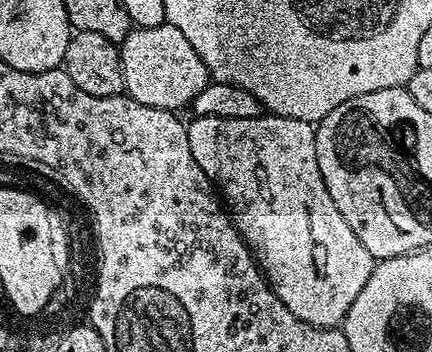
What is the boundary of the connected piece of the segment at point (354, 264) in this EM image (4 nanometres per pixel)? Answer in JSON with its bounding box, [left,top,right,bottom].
[187,115,375,326]

